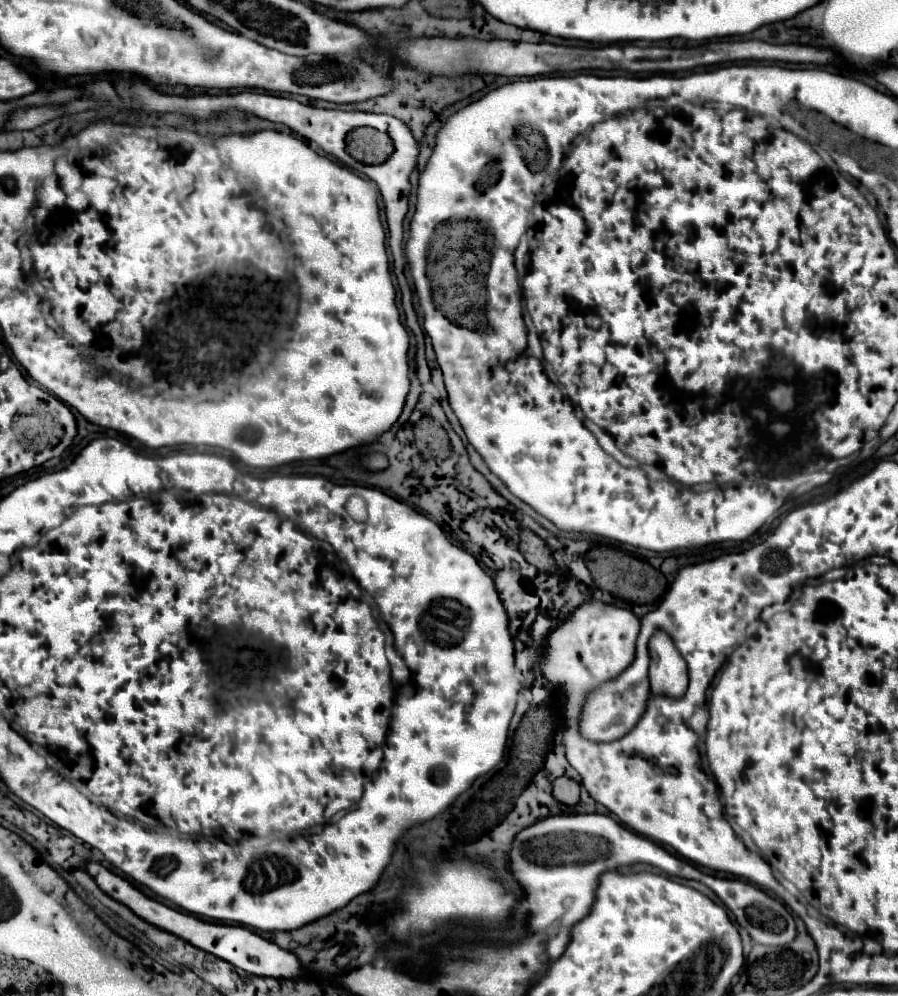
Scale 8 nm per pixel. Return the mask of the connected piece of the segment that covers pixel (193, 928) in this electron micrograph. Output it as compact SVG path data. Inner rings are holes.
M88 862L88 874L96 880L96 884L108 894L112 896L114 900L126 904L134 914L138 914L140 918L144 918L146 922L150 924L156 924L158 928L166 930L166 932L172 932L174 936L194 944L196 948L200 950L206 950L206 952L212 952L214 956L250 972L250 974L258 974L258 976L274 976L274 978L298 978L302 974L302 968L300 968L300 962L296 956L292 956L290 952L278 948L274 942L268 942L264 938L260 938L258 934L250 932L248 928L244 926L230 926L230 924L218 924L218 922L206 922L206 920L200 920L192 914L186 914L186 912L178 912L174 908L168 908L148 896L144 896L140 890L136 890L128 880L108 872L104 866L96 864L96 862Z

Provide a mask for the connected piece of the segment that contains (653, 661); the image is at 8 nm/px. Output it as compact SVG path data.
M656 632L650 640L650 686L654 696L682 698L688 688L686 662L670 636Z

